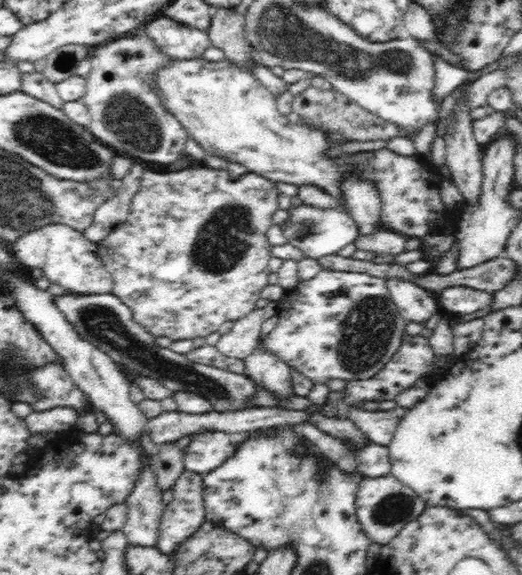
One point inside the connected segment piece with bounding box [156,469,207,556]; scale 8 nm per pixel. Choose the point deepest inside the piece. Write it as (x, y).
(182, 516)

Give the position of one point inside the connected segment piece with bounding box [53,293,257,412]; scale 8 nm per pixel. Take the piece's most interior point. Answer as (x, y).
(102, 319)

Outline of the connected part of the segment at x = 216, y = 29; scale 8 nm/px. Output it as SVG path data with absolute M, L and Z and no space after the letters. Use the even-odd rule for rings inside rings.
M217 8L210 18L208 36L211 46L224 51L224 59L248 70L252 70L253 48L245 37L245 14L236 11L236 8Z

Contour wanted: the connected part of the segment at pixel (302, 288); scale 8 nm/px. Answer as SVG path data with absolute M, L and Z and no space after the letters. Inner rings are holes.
M322 269L277 302L278 323L263 345L282 363L312 382L368 380L403 346L407 323L392 301L387 282L365 272Z

